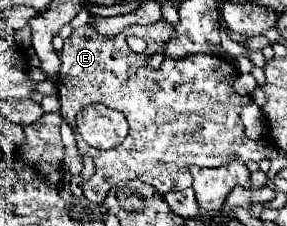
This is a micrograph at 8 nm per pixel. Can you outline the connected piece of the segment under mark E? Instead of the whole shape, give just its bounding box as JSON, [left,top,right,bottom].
[56,19,270,203]

